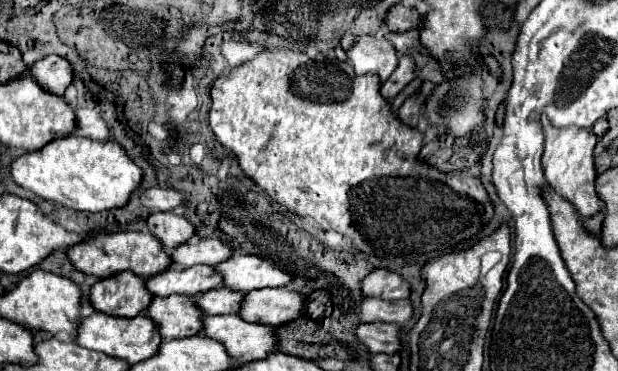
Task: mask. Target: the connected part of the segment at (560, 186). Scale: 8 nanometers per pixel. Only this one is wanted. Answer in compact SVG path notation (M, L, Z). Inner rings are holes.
M542 118L544 128L544 154L542 168L546 174L546 182L554 192L564 196L576 208L580 218L590 218L602 210L602 202L596 196L596 168L592 162L592 150L596 144L596 136L588 130L580 128L554 128L548 118Z

